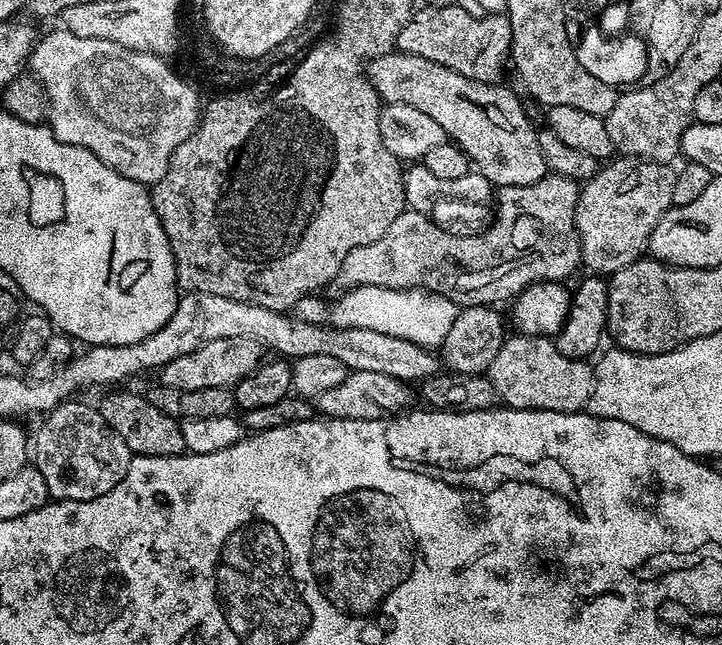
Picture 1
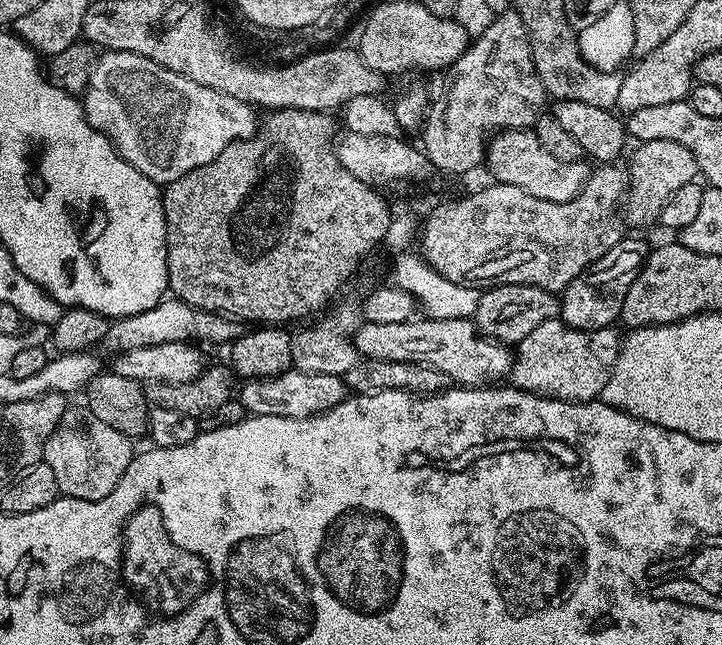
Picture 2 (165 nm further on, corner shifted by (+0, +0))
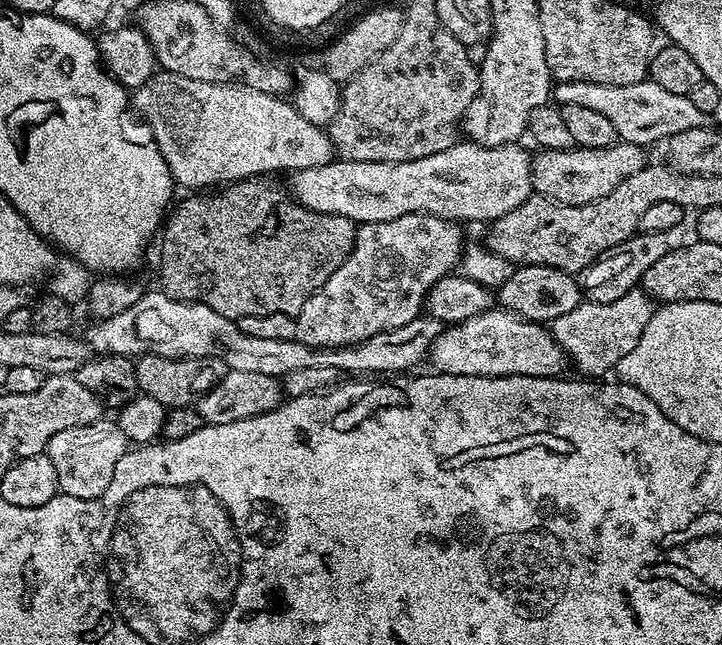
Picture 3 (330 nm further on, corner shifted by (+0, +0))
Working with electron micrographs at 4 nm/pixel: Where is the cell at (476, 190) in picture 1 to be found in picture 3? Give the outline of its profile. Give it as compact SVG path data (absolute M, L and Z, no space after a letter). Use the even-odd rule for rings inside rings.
M157 71L155 76L142 86L138 86L130 96L130 104L142 119L148 123L148 128L152 131L151 139L154 141L156 148L162 154L162 158L166 158L166 166L170 166L170 174L173 181L177 185L180 184L184 188L192 188L188 190L206 190L210 184L212 186L221 185L223 182L235 182L238 180L247 180L250 176L262 176L265 174L280 174L276 172L284 172L291 174L298 170L306 170L310 166L322 166L328 164L334 159L334 145L332 139L328 137L327 131L321 125L314 122L306 122L306 118L302 118L302 114L298 114L295 103L289 102L287 99L271 96L262 90L254 90L247 88L244 83L237 82L235 84L215 84L214 82L198 82L194 78L186 78L182 74L174 74L173 72Z

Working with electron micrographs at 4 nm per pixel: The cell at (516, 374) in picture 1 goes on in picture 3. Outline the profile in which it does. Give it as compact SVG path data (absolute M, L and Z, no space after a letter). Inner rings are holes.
M639 287L632 288L626 294L622 294L622 298L618 298L618 302L606 302L605 304L594 304L591 302L581 302L578 306L574 306L574 310L562 314L562 318L551 321L550 331L552 337L558 342L558 346L562 346L565 357L577 368L579 375L584 378L604 378L607 372L611 373L615 369L616 364L622 358L626 358L626 354L630 354L630 350L634 350L634 346L638 346L638 338L642 338L642 330L646 330L646 322L650 322L654 311L654 301L647 292Z

